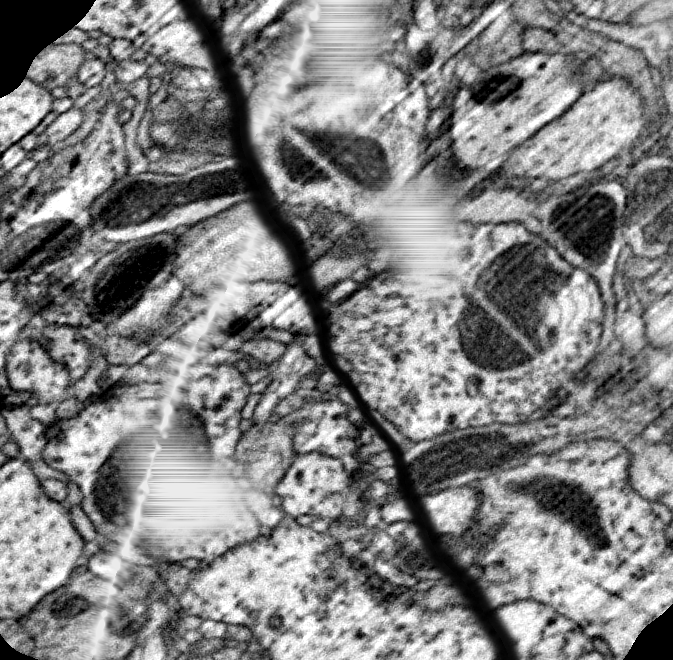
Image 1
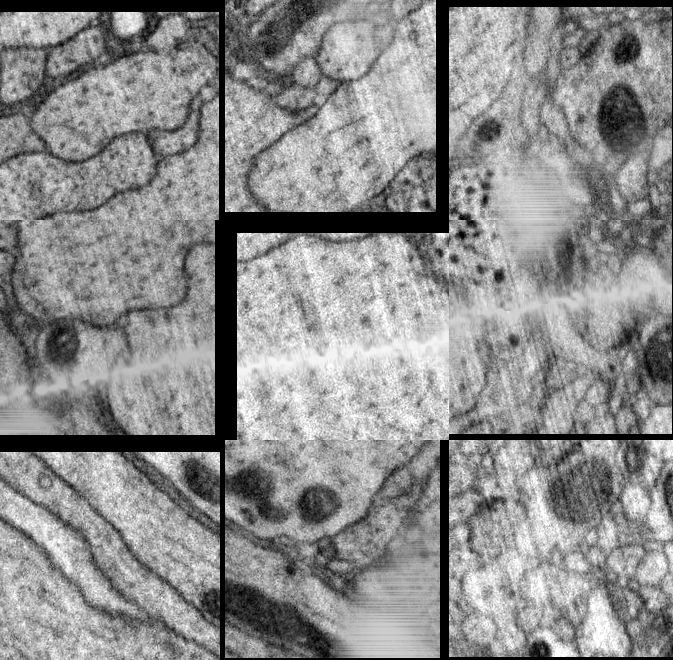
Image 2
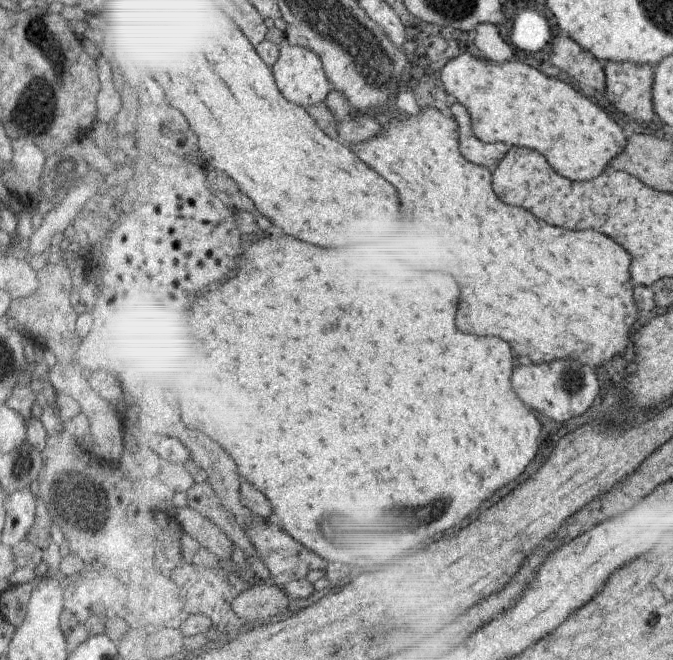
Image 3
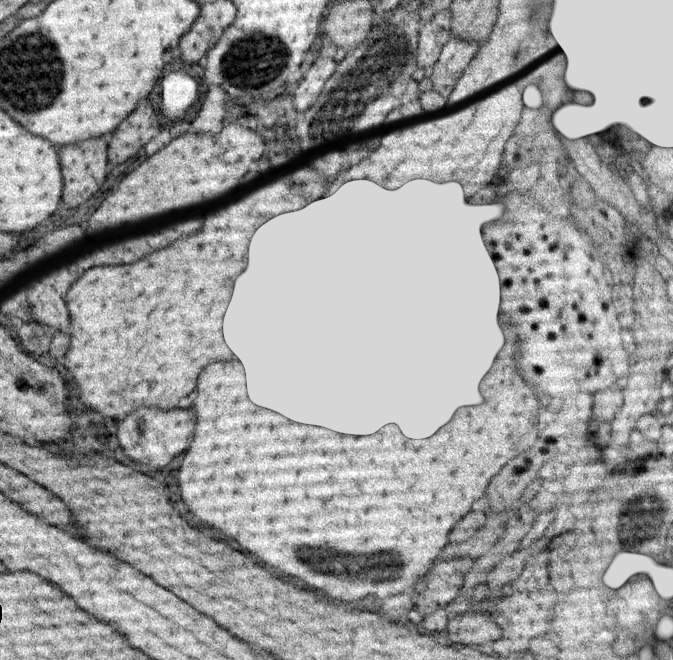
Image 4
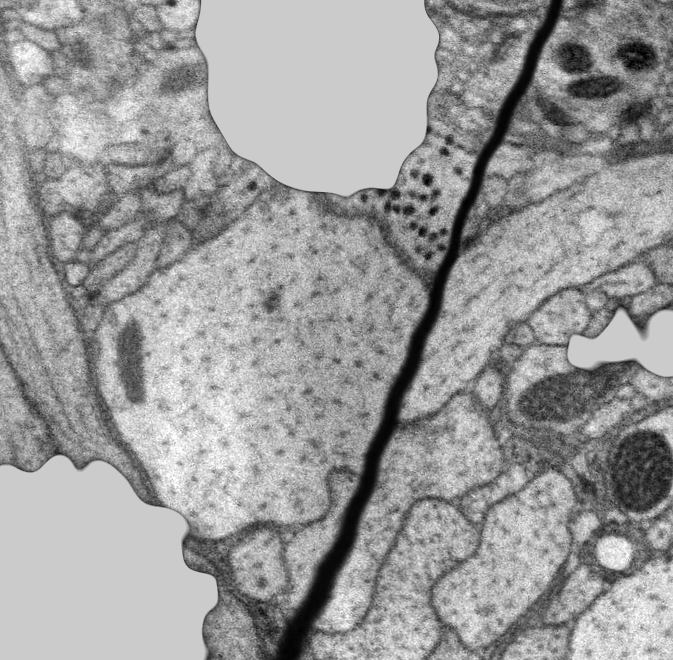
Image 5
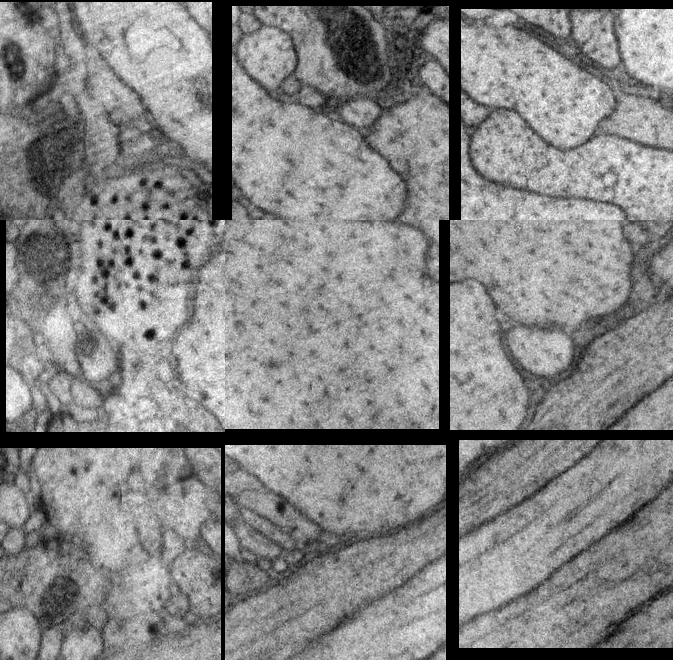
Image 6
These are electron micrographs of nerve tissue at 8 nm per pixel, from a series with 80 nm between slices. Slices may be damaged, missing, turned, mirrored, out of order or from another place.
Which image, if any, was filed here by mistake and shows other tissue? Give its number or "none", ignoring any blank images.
1

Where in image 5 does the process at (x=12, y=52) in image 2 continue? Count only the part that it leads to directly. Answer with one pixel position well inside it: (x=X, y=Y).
(x=544, y=650)

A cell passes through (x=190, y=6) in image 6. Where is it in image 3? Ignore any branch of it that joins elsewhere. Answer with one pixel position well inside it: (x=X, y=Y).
(x=235, y=5)

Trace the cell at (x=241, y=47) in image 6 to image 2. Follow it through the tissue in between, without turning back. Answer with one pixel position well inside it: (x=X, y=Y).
(x=348, y=49)

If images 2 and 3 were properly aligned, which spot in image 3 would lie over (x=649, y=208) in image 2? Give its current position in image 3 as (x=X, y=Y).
(x=4, y=193)

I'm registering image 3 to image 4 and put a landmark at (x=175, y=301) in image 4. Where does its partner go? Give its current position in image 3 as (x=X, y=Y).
(x=527, y=269)

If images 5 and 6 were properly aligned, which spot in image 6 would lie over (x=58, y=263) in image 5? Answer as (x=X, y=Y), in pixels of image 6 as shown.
(x=275, y=579)

